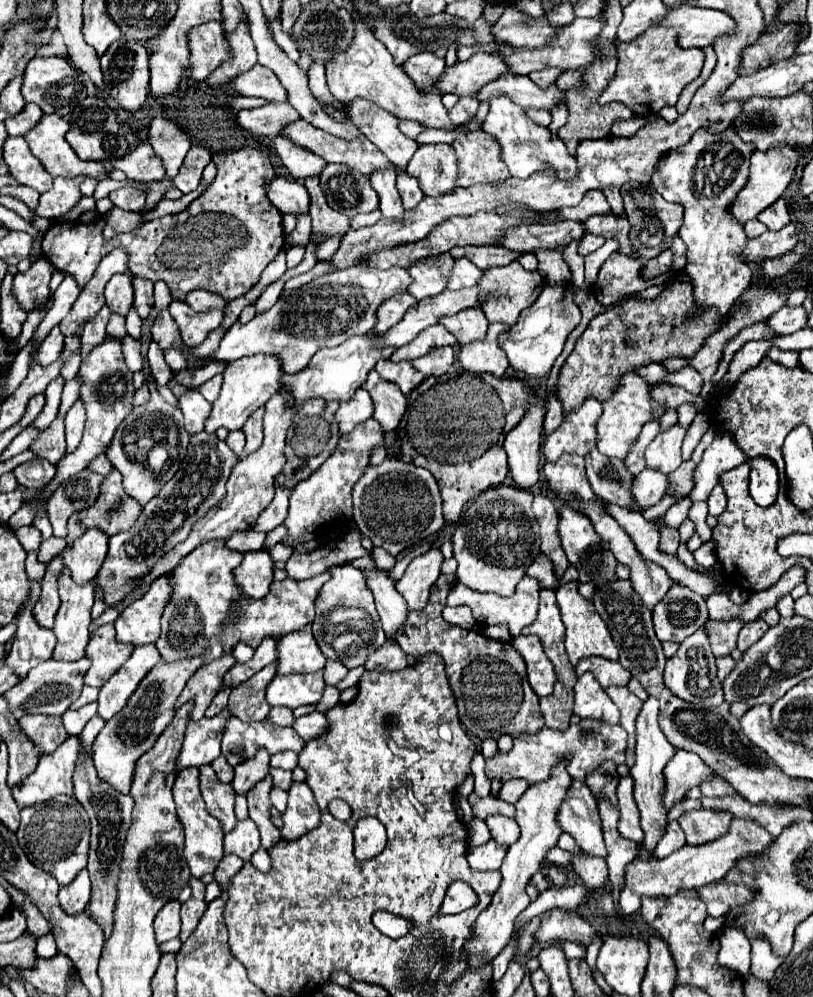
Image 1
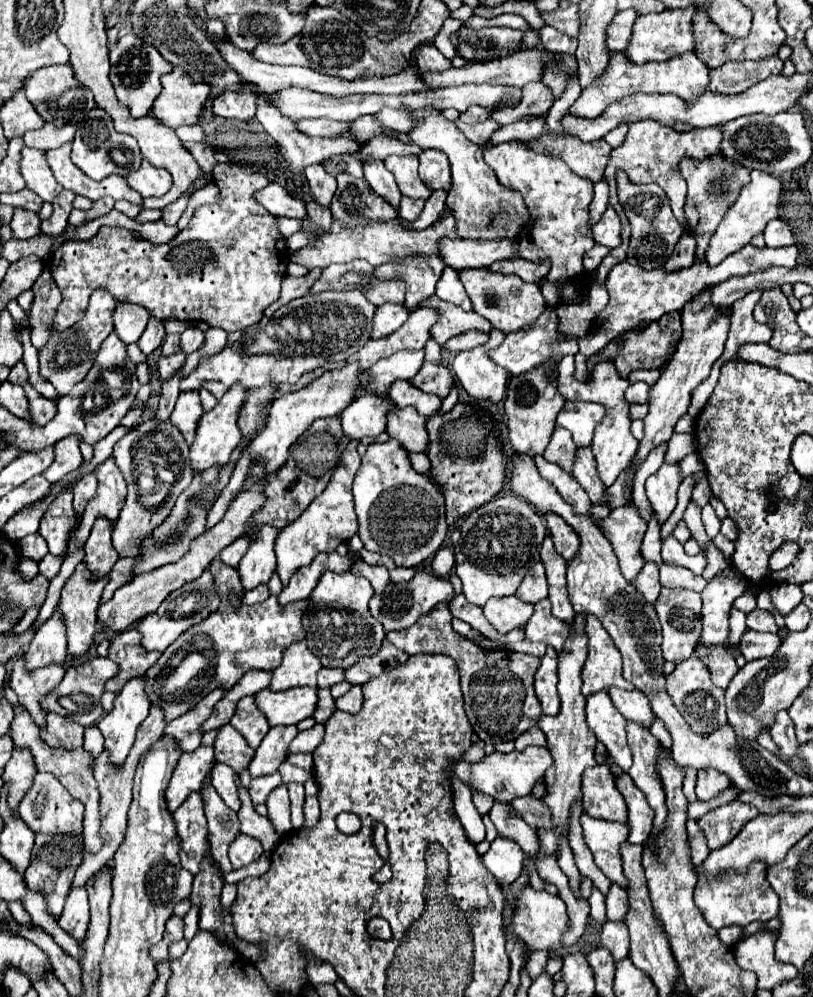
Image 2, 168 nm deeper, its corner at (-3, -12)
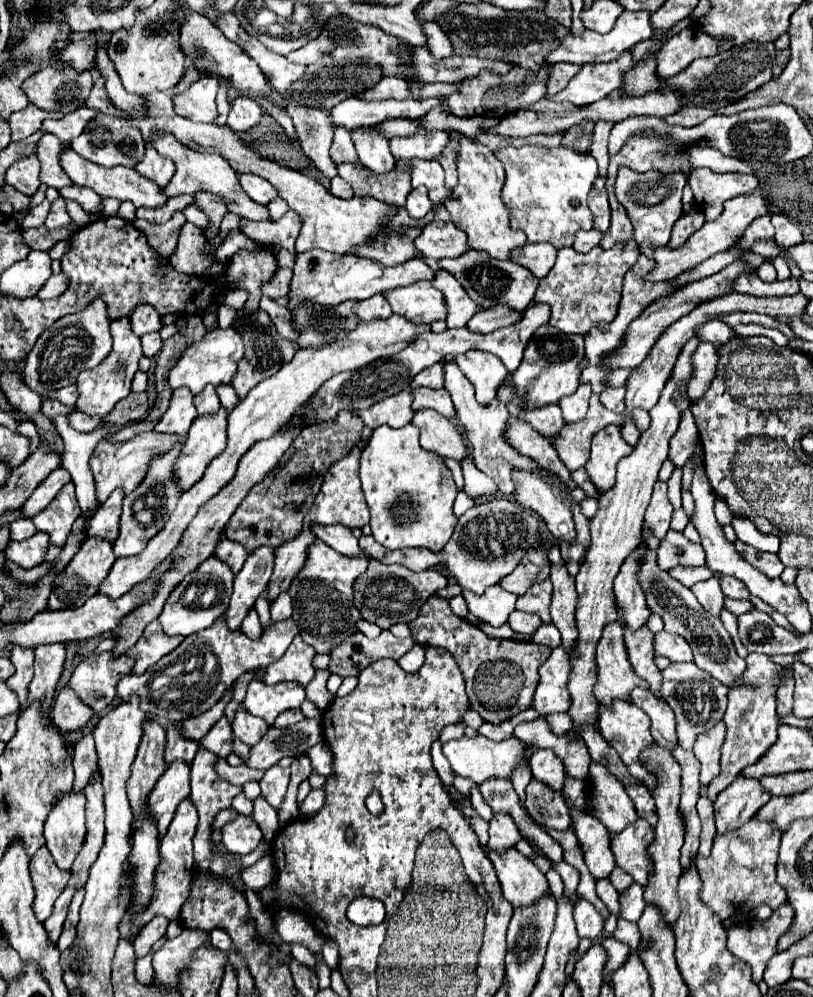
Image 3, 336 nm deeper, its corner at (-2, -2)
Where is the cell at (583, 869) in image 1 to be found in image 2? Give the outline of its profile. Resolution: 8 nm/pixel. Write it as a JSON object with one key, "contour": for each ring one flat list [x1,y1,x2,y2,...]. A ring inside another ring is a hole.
{"contour":[[614,883,610,887,610,893,606,895,606,907,608,921,624,921,624,915,628,913,628,893]]}

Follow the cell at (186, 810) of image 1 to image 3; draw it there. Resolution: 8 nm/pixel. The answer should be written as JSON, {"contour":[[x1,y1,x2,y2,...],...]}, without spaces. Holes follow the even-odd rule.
{"contour":[[191,797,183,799,183,803,177,807,177,813,165,833,165,837,161,839,161,869,157,873,157,887,155,887,155,897,151,901,151,905,147,907,147,913,143,913,143,917,135,917,135,921,123,921,119,925,119,933,121,937,127,937,127,933,139,933,139,929,149,923,155,915,163,915,169,921,179,919,181,907,187,901,189,893,191,893,191,883,195,879,195,869,193,869,193,837,195,837,195,827,197,827,197,807,193,805]]}

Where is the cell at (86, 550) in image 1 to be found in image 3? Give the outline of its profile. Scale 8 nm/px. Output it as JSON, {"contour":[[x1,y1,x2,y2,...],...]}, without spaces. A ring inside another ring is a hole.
{"contour":[[113,491,109,495,109,499,99,505,99,509,91,517,91,523,87,529,89,537,99,537,99,539,105,539,109,543,115,541,117,531,119,531,119,513,121,513,123,497,125,497,123,493]]}

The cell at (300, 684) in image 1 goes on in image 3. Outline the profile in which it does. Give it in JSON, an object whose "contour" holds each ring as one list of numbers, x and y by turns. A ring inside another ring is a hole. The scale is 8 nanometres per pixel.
{"contour":[[253,679,247,687,245,695,245,709,269,725,275,717,287,709,297,709,305,701,305,687,295,681,283,681,277,685,267,685,259,679]]}

